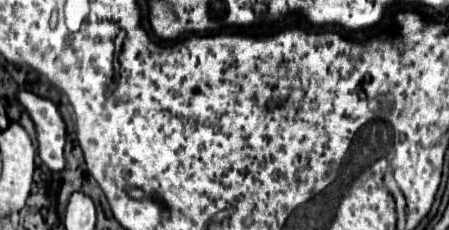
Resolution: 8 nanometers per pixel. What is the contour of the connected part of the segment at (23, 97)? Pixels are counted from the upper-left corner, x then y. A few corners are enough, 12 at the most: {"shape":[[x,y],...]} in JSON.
{"shape":[[24,89],[16,99],[34,121],[38,155],[62,171],[66,125],[56,105]]}

